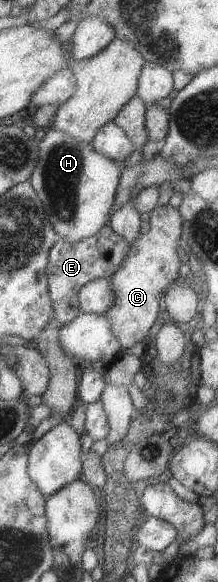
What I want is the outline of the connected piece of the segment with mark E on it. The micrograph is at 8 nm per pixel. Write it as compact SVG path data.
M108 225L99 228L93 236L81 242L59 240L48 251L46 267L47 294L52 306L52 318L58 325L69 324L79 314L77 306L78 291L91 280L110 278L127 257L128 243L115 234Z

